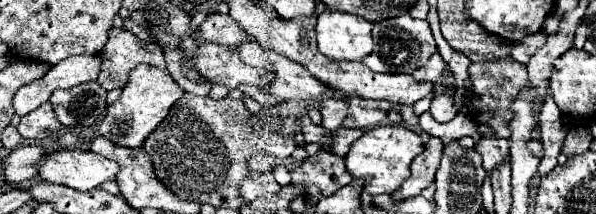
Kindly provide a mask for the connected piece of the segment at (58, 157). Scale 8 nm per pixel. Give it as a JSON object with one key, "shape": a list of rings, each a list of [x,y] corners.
{"shape":[[[61,149],[47,153],[37,163],[39,177],[43,181],[65,185],[77,191],[91,191],[103,181],[115,179],[119,171],[119,165],[115,165],[115,161],[81,149]]]}

